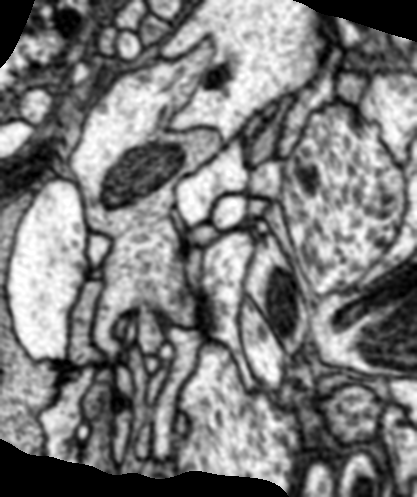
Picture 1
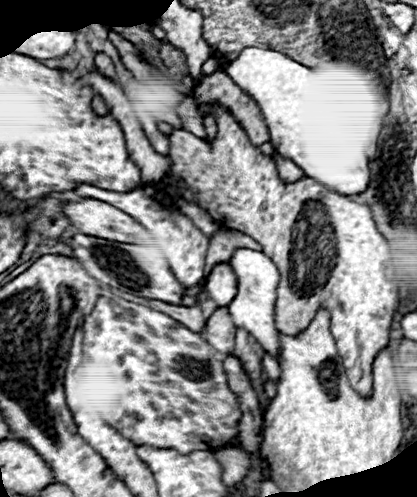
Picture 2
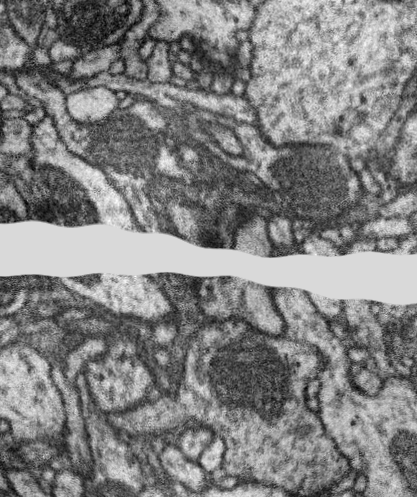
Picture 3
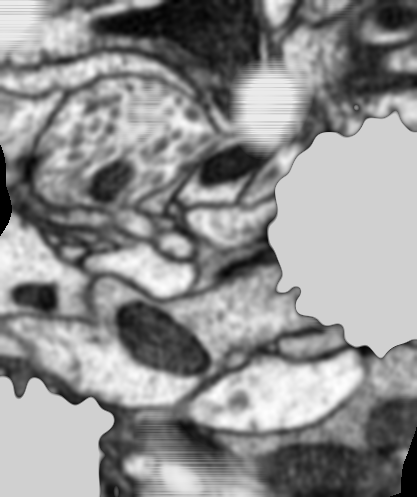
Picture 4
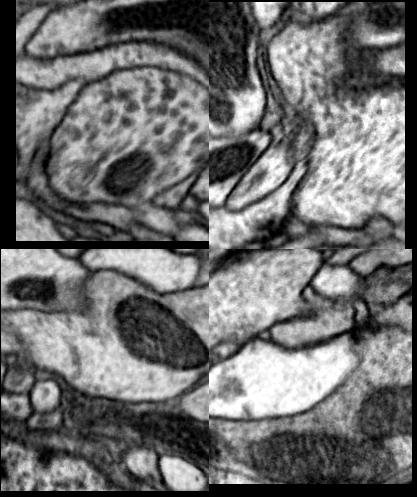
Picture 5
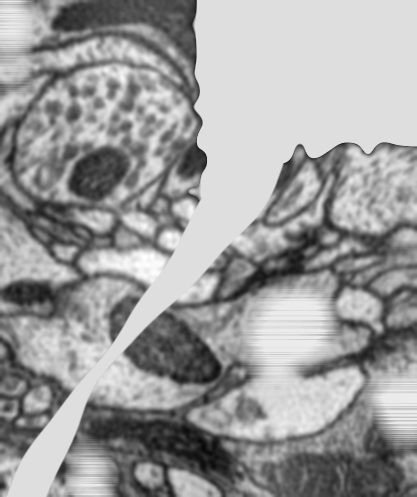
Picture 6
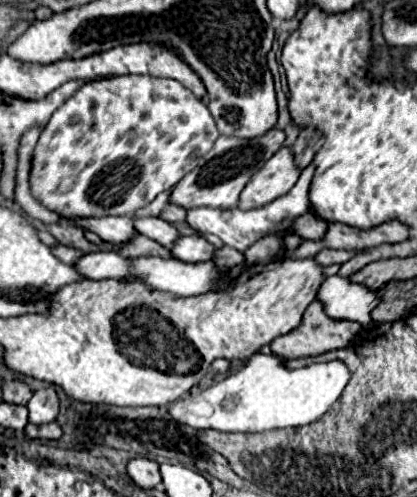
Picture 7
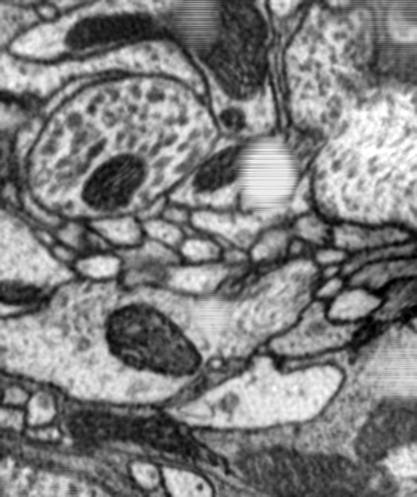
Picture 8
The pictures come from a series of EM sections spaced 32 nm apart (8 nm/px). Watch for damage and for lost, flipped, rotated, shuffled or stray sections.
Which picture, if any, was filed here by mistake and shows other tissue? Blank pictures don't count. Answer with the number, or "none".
3

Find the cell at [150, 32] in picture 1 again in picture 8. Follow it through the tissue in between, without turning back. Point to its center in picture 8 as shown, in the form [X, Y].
[13, 396]

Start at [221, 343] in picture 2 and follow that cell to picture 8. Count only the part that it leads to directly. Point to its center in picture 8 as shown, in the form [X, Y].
[169, 233]

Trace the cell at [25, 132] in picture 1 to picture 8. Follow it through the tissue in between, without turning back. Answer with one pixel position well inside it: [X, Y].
[187, 488]

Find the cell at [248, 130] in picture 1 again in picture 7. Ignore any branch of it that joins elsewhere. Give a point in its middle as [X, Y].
[69, 255]

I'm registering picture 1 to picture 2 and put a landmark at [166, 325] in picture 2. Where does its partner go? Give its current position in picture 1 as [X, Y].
[294, 227]

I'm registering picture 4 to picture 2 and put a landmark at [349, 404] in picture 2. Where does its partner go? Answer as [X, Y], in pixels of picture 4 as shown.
[6, 303]

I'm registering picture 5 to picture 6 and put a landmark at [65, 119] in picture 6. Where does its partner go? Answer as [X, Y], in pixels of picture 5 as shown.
[101, 122]

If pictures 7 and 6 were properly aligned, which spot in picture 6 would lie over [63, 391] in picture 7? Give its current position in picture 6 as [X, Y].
[57, 388]

